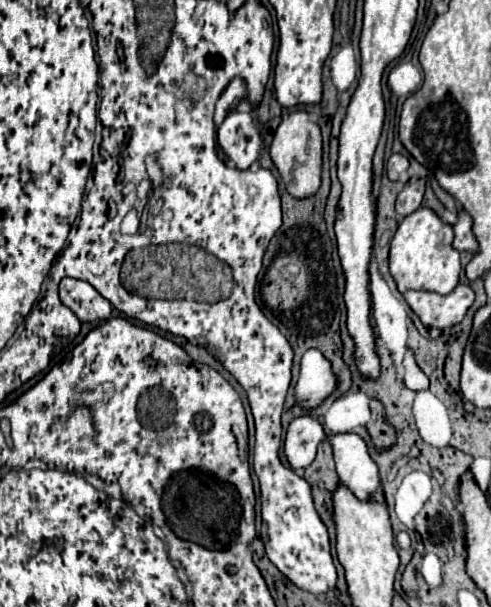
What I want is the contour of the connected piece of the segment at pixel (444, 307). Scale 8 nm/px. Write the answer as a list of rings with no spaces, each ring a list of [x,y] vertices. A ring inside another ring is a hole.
[[[459,284],[451,294],[441,296],[435,292],[407,290],[405,300],[427,328],[451,328],[463,320],[471,308],[475,294],[467,284]]]

